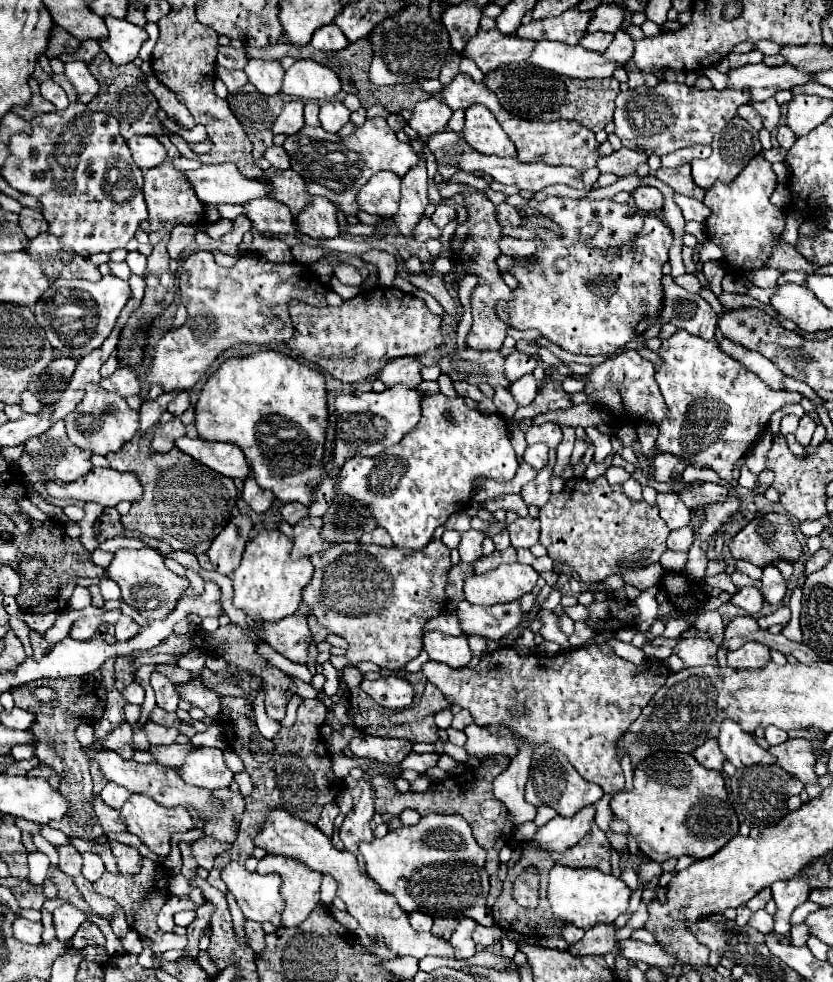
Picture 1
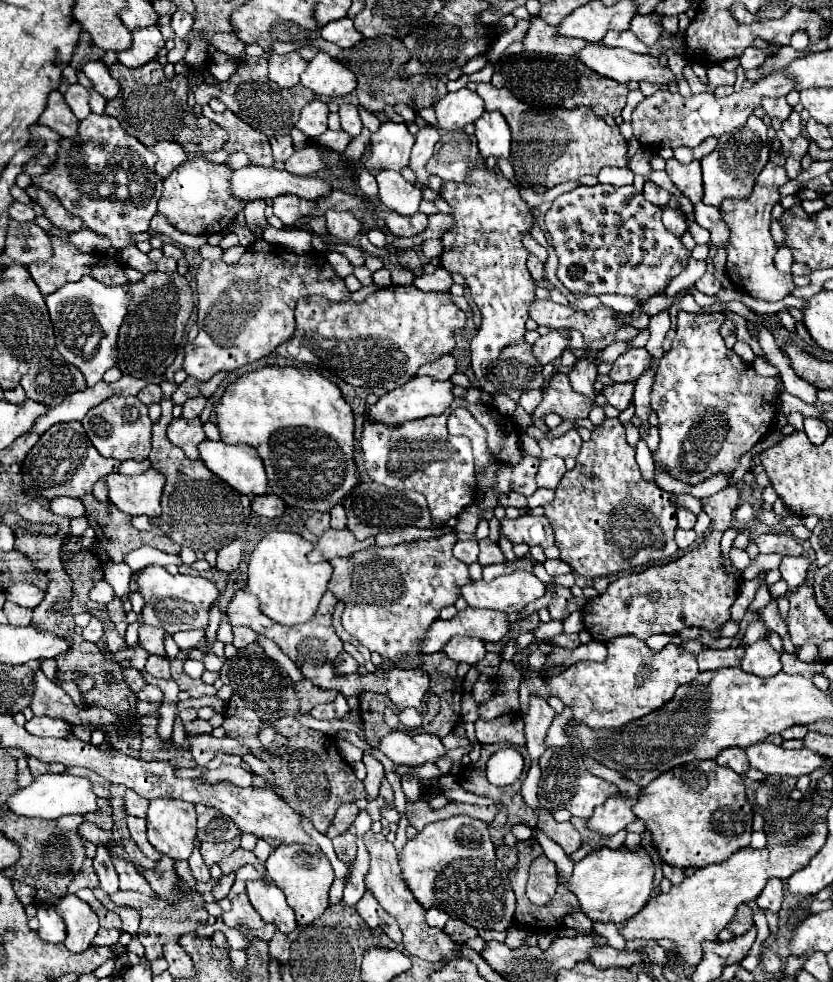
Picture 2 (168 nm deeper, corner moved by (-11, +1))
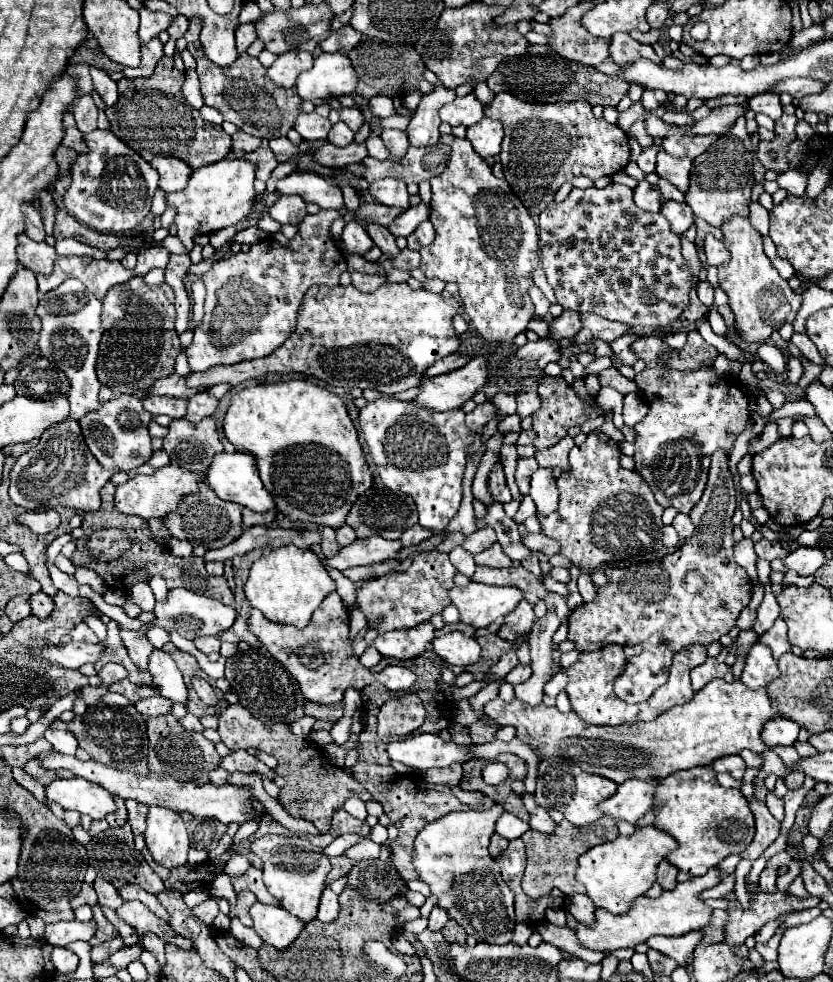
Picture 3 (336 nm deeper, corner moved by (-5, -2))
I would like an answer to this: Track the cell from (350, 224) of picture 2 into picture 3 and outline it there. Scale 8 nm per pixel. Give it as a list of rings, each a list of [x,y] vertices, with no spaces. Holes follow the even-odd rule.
[[[355,219],[345,223],[343,233],[341,233],[341,243],[345,245],[345,249],[349,253],[357,253],[357,255],[363,255],[365,251],[369,251],[373,247],[371,237],[367,235],[365,227],[361,223],[357,223]]]

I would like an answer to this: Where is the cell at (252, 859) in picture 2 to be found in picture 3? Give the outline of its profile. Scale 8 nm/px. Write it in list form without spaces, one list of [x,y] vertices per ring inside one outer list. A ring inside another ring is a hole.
[[[249,867],[247,873],[243,873],[239,877],[231,877],[231,883],[237,893],[243,889],[249,889],[255,893],[257,901],[267,903],[267,905],[279,905],[279,901],[273,895],[269,895],[269,891],[265,889],[265,885],[261,881],[261,869],[257,869],[257,867]]]

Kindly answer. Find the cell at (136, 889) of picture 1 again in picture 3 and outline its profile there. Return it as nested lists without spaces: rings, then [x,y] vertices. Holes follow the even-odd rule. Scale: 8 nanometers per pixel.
[[[125,901],[115,911],[123,921],[133,925],[139,935],[145,935],[147,931],[151,931],[157,937],[161,937],[165,943],[175,943],[177,947],[191,947],[193,945],[191,939],[177,937],[175,931],[171,931],[171,925],[167,921],[159,919],[155,913],[151,913],[141,901]]]

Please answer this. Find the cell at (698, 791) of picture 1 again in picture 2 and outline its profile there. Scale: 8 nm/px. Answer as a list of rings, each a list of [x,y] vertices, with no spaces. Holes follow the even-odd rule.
[[[715,760],[677,766],[655,778],[643,788],[633,814],[645,820],[661,860],[681,870],[705,868],[727,860],[737,850],[749,846],[753,832],[753,808],[747,800],[743,778]]]

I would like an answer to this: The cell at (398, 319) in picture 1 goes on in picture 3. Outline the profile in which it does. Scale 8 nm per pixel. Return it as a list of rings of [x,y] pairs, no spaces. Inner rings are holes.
[[[383,283],[377,291],[373,293],[363,293],[355,289],[353,285],[349,287],[311,287],[301,303],[299,317],[297,317],[297,327],[291,333],[291,337],[275,349],[269,357],[263,359],[251,359],[243,361],[231,367],[211,367],[211,371],[205,371],[203,375],[191,373],[185,377],[187,387],[195,389],[209,389],[217,383],[229,383],[229,385],[239,385],[247,379],[253,377],[265,377],[267,373],[305,373],[317,377],[329,385],[343,387],[343,389],[377,389],[387,395],[405,391],[415,387],[423,373],[439,359],[445,355],[451,355],[459,347],[459,337],[453,329],[453,315],[459,311],[459,301],[455,297],[445,299],[441,293],[425,291],[425,289],[411,289],[407,283]]]

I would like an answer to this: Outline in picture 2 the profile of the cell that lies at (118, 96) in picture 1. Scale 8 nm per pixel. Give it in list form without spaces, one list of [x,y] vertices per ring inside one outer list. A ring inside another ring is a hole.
[[[157,60],[147,62],[141,68],[125,68],[123,64],[109,66],[111,76],[119,82],[121,90],[119,94],[107,102],[105,114],[119,120],[119,124],[135,136],[141,144],[153,146],[161,140],[177,142],[183,146],[183,150],[189,156],[199,156],[207,152],[221,150],[227,142],[227,132],[219,124],[213,124],[205,116],[195,116],[193,108],[187,104],[187,76],[175,74],[173,78],[167,78],[163,72],[163,66]]]

